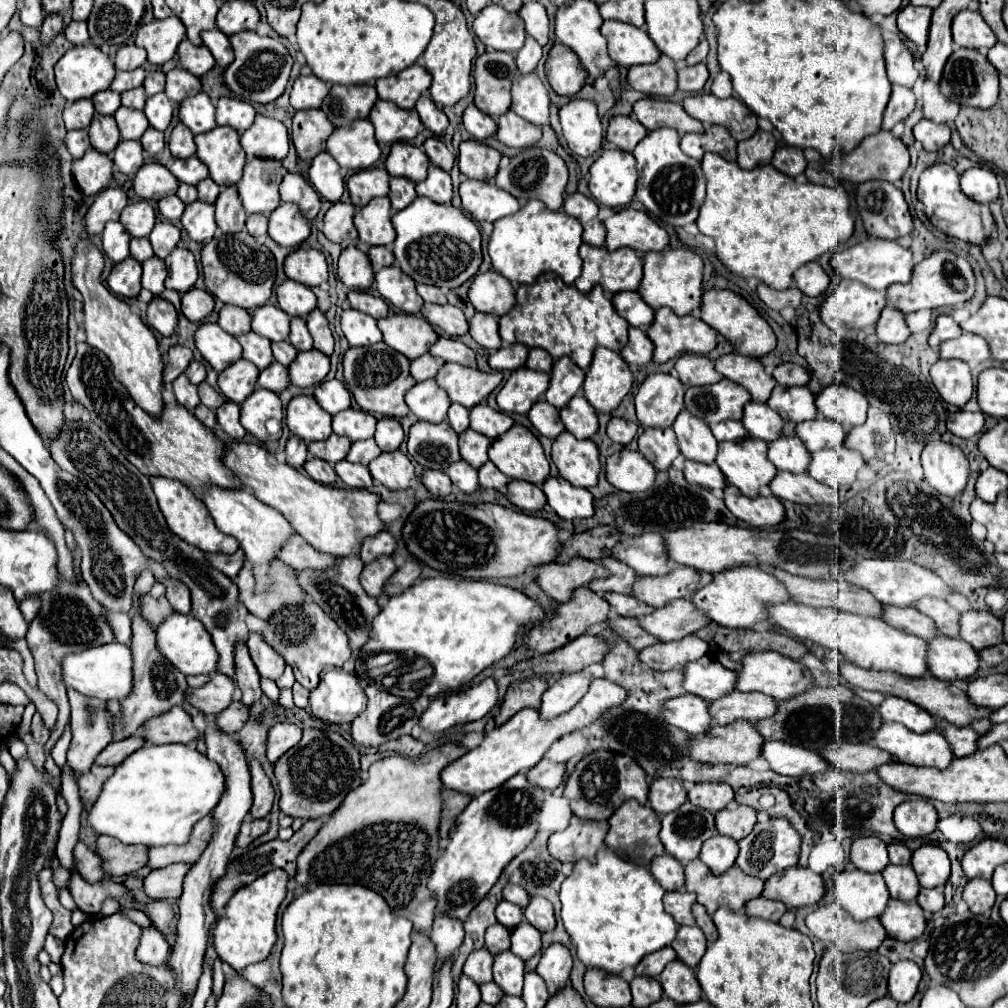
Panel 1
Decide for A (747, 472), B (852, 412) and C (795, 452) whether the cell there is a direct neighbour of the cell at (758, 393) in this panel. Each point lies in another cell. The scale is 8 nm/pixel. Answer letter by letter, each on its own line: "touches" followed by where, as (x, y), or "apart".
A: apart
B: apart
C: apart

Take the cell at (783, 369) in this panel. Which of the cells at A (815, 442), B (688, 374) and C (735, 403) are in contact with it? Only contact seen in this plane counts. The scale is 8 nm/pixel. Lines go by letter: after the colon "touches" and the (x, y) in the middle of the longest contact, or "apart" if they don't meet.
A: apart
B: apart
C: apart

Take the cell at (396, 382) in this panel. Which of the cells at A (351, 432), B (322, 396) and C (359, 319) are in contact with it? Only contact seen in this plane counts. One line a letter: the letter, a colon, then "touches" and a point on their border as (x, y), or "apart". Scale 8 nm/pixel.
A: touches (369, 412)
B: touches (347, 388)
C: touches (367, 345)

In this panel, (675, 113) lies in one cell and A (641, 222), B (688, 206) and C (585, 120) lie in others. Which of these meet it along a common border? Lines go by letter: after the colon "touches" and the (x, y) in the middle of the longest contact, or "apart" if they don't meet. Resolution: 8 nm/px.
A: apart
B: touches (668, 127)
C: apart

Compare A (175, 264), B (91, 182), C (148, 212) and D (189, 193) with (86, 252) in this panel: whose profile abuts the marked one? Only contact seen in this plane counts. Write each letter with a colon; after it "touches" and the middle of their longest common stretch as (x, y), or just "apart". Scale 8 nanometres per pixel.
A: apart
B: apart
C: apart
D: apart

